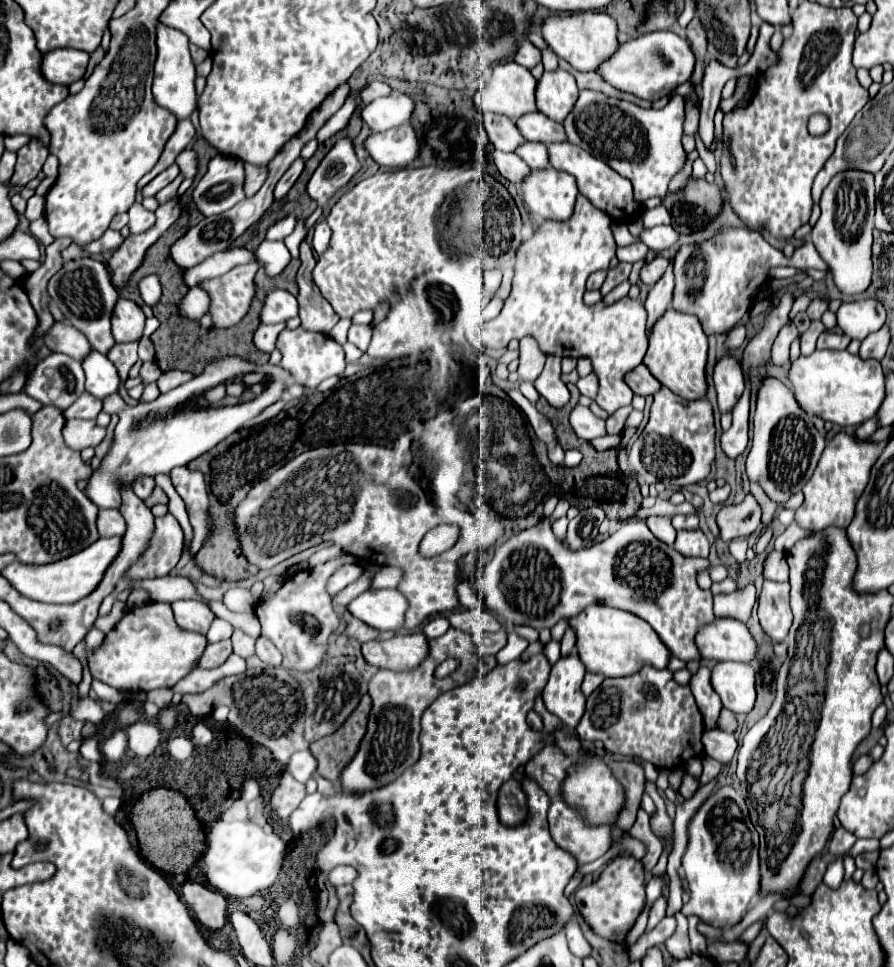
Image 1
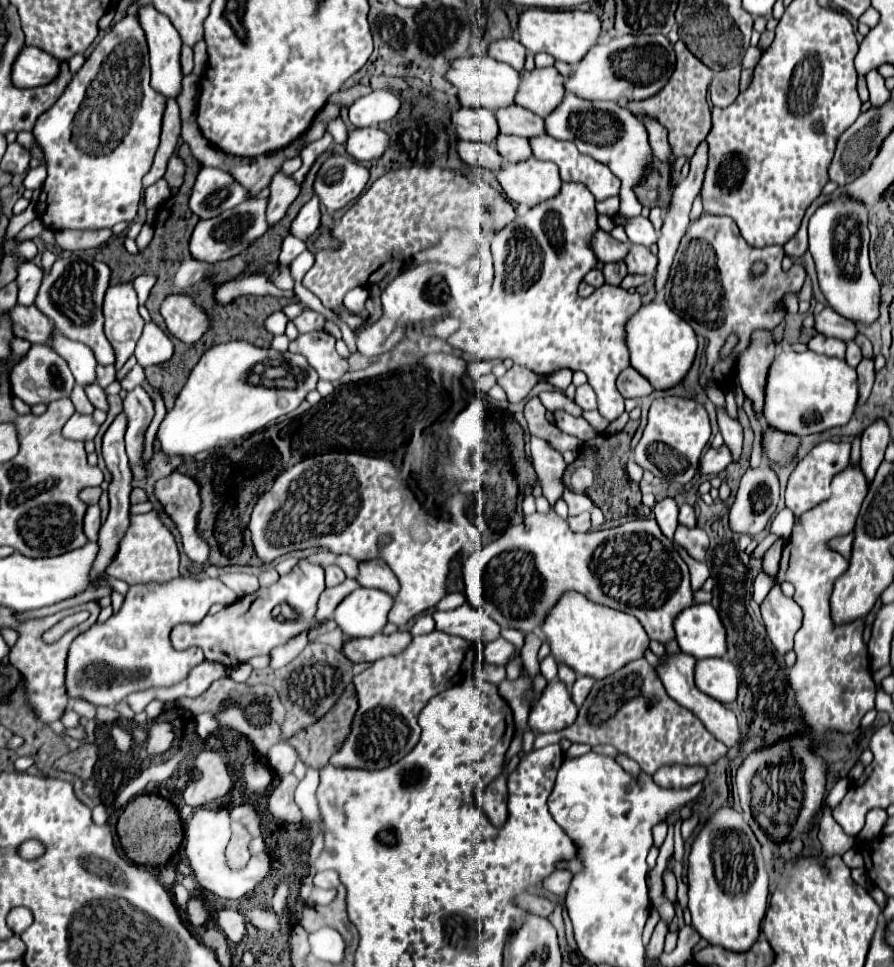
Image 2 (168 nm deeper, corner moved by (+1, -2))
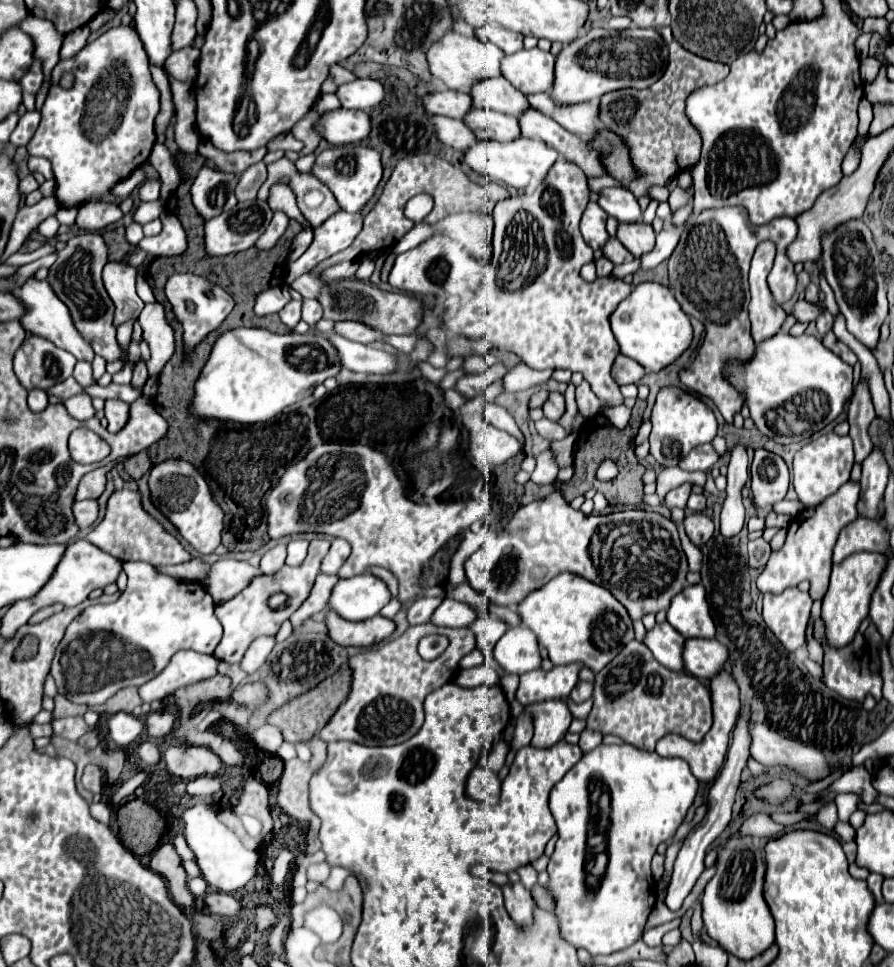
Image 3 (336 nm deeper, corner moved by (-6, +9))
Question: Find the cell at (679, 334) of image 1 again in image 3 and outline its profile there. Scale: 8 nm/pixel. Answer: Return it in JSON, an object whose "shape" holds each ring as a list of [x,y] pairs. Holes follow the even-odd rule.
{"shape":[[[656,282],[636,284],[632,294],[622,300],[610,316],[610,324],[620,344],[620,352],[642,364],[646,372],[660,372],[670,366],[690,348],[694,340],[690,318],[682,312],[674,292]]]}

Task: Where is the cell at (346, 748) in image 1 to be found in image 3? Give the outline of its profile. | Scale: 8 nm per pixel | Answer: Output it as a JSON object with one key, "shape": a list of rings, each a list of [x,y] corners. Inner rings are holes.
{"shape":[[[344,664],[334,676],[330,676],[330,680],[326,680],[324,684],[318,684],[318,688],[314,688],[314,692],[306,692],[306,696],[298,696],[298,700],[292,700],[290,704],[286,704],[280,710],[276,710],[274,714],[270,714],[268,722],[282,730],[286,742],[294,742],[294,744],[310,742],[312,736],[316,736],[330,722],[330,718],[336,714],[336,710],[344,704],[344,700],[350,694],[350,684],[352,684],[352,668],[348,664]]]}

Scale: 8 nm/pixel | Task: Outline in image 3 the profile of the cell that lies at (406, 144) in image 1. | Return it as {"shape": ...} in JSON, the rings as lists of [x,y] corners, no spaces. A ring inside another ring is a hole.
{"shape":[[[334,110],[322,116],[322,138],[336,146],[366,142],[372,132],[372,120],[368,112],[354,112],[354,110]]]}

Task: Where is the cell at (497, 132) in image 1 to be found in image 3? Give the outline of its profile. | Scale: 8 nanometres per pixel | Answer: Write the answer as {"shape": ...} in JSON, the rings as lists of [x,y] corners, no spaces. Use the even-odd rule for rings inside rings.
{"shape":[[[442,90],[442,92],[428,94],[424,98],[424,104],[426,104],[426,110],[430,110],[432,114],[458,118],[458,120],[462,120],[474,108],[470,94],[454,92],[454,90]]]}

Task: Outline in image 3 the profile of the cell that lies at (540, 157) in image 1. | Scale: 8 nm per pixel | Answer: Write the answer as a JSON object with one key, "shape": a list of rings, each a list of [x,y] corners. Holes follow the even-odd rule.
{"shape":[[[474,108],[464,120],[480,140],[512,142],[520,138],[520,122],[514,116],[506,116],[492,110]]]}

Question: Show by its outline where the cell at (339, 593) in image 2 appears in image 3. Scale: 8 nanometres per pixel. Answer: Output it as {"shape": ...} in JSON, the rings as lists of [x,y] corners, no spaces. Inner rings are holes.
{"shape":[[[320,574],[308,600],[290,616],[290,622],[292,622],[292,628],[298,628],[304,624],[304,620],[308,620],[312,614],[316,612],[322,612],[326,610],[328,606],[328,600],[330,600],[330,592],[332,588],[338,584],[338,576],[328,576],[328,574]]]}

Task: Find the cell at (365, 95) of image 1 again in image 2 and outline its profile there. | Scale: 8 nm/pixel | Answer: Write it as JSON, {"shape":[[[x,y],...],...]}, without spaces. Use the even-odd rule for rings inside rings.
{"shape":[[[355,85],[355,87],[349,87],[349,89],[343,89],[343,91],[337,91],[335,95],[331,95],[331,99],[327,103],[335,103],[337,107],[345,107],[345,105],[351,105],[355,101],[355,97],[361,97],[365,93],[369,93],[371,87],[365,87],[365,85]]]}

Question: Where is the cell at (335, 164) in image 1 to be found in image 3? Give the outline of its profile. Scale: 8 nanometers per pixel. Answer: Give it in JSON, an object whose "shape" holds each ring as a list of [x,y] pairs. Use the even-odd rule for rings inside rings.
{"shape":[[[360,144],[336,146],[336,148],[330,148],[330,150],[324,150],[322,154],[318,154],[312,174],[332,190],[332,194],[336,196],[342,210],[360,212],[362,206],[374,196],[374,190],[382,178],[380,154],[376,150],[372,150],[368,146],[360,146]]]}

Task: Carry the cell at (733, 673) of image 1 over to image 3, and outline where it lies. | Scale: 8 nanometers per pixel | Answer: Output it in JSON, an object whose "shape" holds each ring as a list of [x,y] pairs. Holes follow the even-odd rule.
{"shape":[[[686,640],[684,658],[686,670],[692,676],[708,682],[726,670],[730,652],[718,640]]]}

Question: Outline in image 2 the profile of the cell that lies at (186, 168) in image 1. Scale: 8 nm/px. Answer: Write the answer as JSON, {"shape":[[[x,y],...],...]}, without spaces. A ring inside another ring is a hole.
{"shape":[[[171,155],[171,159],[167,161],[167,171],[163,175],[163,179],[169,183],[171,189],[179,187],[183,183],[183,173],[185,173],[185,165],[177,155]]]}

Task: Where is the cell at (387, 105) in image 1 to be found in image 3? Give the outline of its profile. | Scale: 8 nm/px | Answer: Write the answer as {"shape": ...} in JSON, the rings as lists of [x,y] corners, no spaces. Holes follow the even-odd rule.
{"shape":[[[358,78],[358,80],[348,82],[342,88],[338,88],[336,96],[340,98],[342,106],[348,108],[348,110],[370,112],[370,108],[376,108],[378,104],[384,102],[386,90],[384,90],[384,84],[378,82],[378,80]]]}

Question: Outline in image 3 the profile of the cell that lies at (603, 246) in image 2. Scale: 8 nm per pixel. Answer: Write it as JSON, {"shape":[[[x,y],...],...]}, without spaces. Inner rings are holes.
{"shape":[[[590,202],[582,216],[582,236],[594,250],[602,250],[610,238],[606,232],[606,218],[608,214],[596,202]]]}

